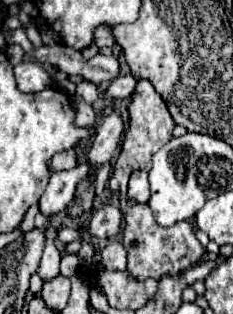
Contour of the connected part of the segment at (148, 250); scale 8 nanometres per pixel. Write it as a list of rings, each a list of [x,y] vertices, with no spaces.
[[[137,203],[131,205],[125,213],[123,245],[129,255],[127,271],[131,271],[135,279],[149,279],[149,277],[161,279],[165,273],[183,273],[185,269],[193,267],[199,261],[199,257],[205,253],[189,221],[179,221],[171,227],[161,227],[153,219],[149,205],[137,205]]]

